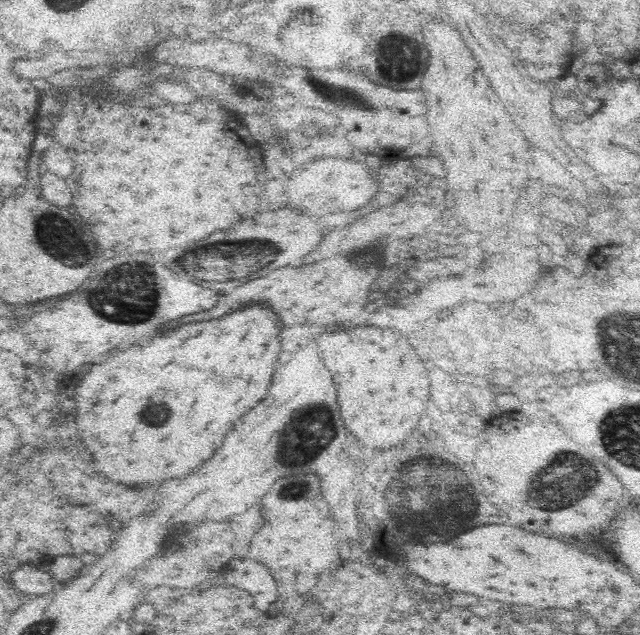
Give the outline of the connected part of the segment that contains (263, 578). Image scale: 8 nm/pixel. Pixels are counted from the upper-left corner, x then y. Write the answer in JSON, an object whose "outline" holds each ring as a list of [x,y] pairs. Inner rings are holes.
{"outline":[[[232,561],[223,571],[225,585],[234,585],[248,591],[254,597],[256,608],[268,614],[280,594],[276,591],[276,580],[256,561]]]}

